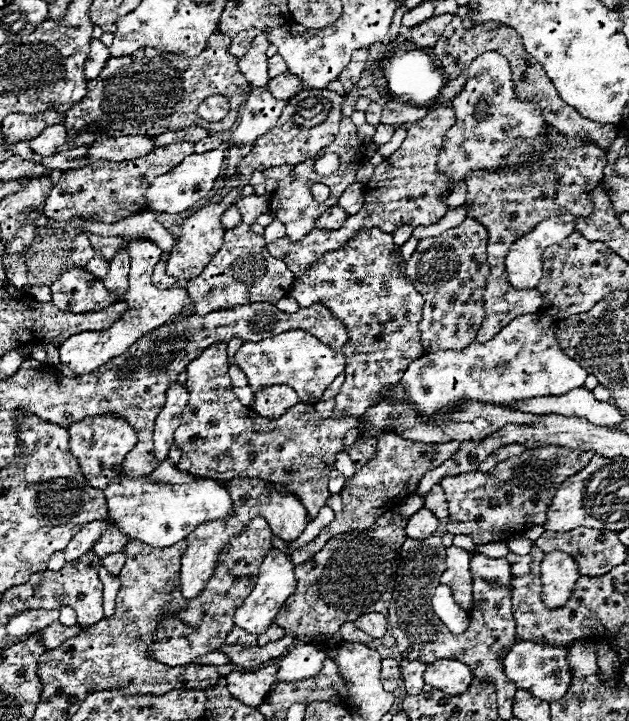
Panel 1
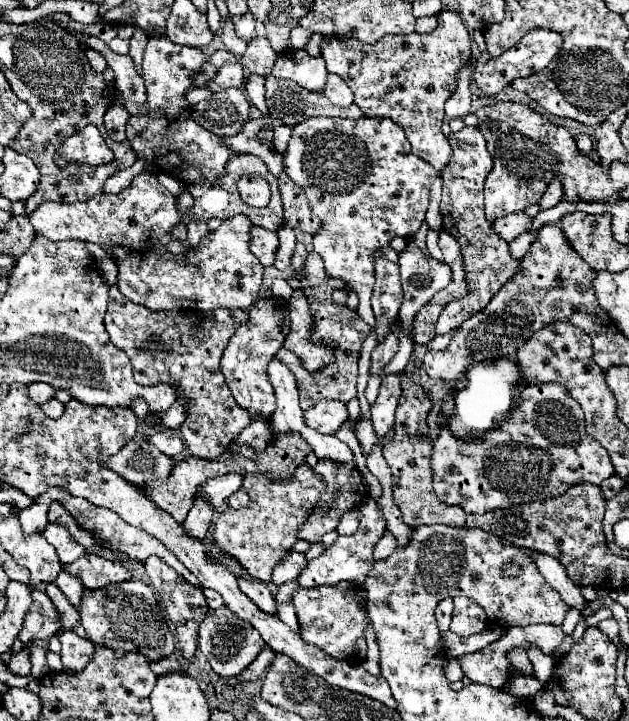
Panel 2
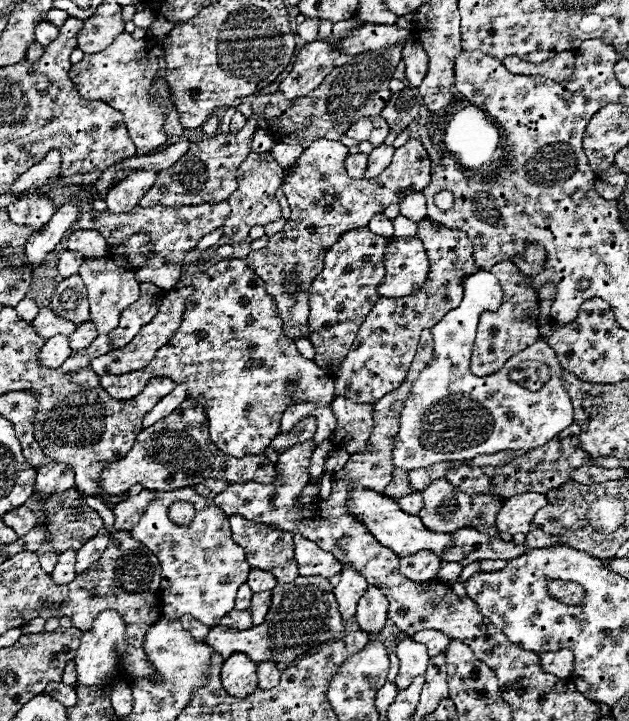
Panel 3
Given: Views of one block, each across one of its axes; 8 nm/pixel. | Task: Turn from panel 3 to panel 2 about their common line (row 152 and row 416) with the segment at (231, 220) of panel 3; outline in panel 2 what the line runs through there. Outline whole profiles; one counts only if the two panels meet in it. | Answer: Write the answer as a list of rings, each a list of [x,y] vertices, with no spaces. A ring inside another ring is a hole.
[[[260,298],[252,310],[246,324],[242,324],[230,338],[222,356],[222,374],[236,402],[251,414],[251,418],[261,414],[270,418],[276,408],[276,397],[268,380],[266,368],[276,352],[282,348],[286,334],[290,332],[290,314],[284,300]]]

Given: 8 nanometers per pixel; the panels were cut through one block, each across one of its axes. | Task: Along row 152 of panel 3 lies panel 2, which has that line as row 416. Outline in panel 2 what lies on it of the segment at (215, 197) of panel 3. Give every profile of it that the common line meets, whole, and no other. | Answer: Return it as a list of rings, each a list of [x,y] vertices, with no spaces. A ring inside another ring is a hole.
[[[116,286],[110,288],[108,312],[106,312],[106,330],[114,346],[128,354],[134,370],[134,380],[142,386],[148,384],[168,384],[176,386],[176,400],[184,404],[186,420],[180,426],[184,446],[192,456],[202,460],[216,460],[228,444],[240,434],[250,422],[250,414],[242,410],[224,382],[220,372],[220,358],[228,340],[234,336],[236,328],[248,320],[248,312],[220,310],[220,316],[200,310],[162,310],[154,312],[144,306],[138,306],[124,298]],[[158,336],[162,340],[162,350],[150,352],[148,338]]]

